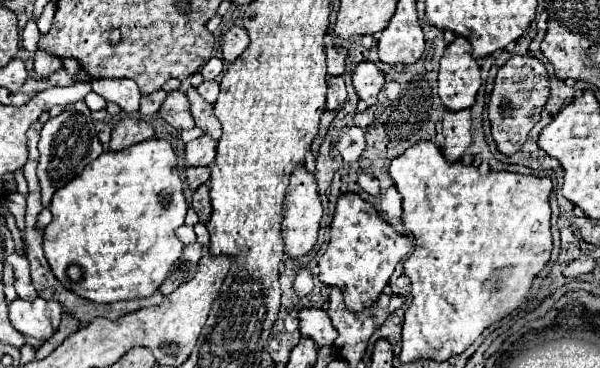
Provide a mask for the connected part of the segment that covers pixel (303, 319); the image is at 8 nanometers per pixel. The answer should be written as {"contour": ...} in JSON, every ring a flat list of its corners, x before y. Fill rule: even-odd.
{"contour":[[302,309,298,313,302,337,310,337,318,347,332,345,336,339,336,329,324,309]]}

